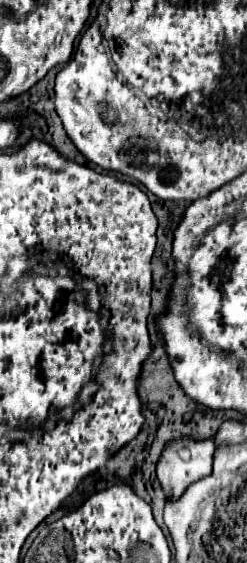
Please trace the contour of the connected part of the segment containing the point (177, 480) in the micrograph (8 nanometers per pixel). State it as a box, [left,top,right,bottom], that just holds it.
[156,436,216,498]

